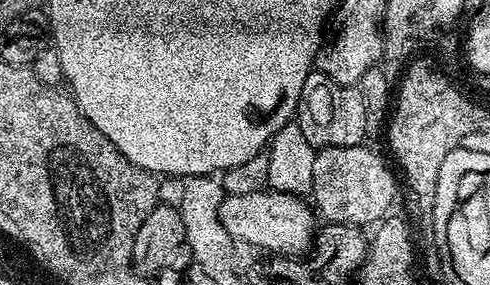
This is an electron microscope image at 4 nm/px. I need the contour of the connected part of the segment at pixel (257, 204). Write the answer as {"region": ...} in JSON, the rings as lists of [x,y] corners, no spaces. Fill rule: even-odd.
{"region":[[[269,187],[259,189],[254,195],[225,196],[220,204],[220,222],[237,242],[245,241],[256,249],[265,249],[268,255],[298,257],[311,250],[318,232],[317,214],[306,201],[303,196],[280,193]]]}

